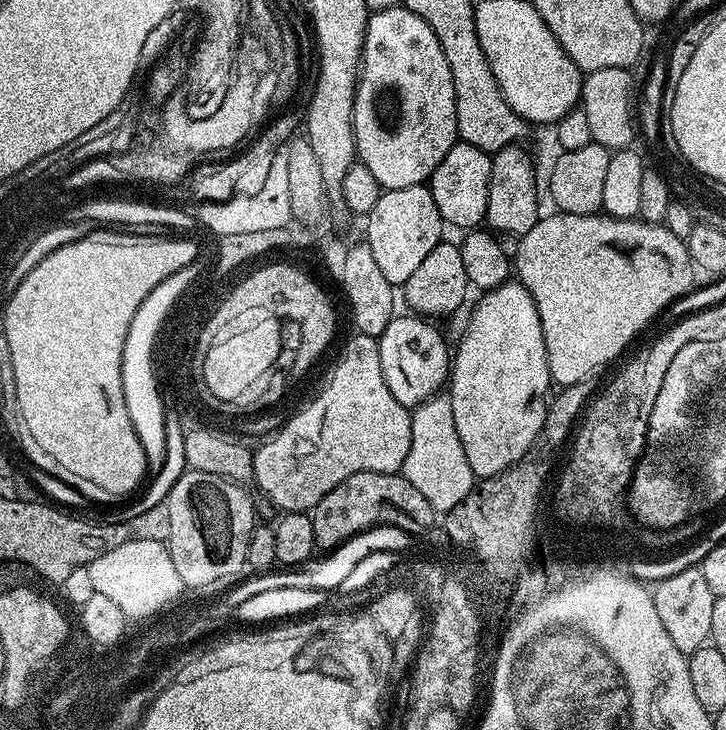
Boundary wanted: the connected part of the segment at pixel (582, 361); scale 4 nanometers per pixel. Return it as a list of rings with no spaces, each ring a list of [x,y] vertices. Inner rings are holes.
[[[559,210],[553,211],[553,213],[553,216],[541,215],[535,226],[526,235],[519,237],[514,266],[516,266],[517,274],[520,275],[517,276],[519,283],[524,285],[530,298],[534,298],[534,306],[538,310],[538,318],[542,322],[542,336],[546,346],[546,358],[548,359],[548,369],[552,375],[552,384],[563,386],[595,377],[595,372],[603,364],[610,363],[660,311],[664,312],[681,296],[691,292],[694,288],[694,283],[692,283],[694,265],[688,253],[687,243],[679,240],[663,223],[650,224],[641,218],[621,218],[607,214],[579,216],[578,214],[566,214]]]

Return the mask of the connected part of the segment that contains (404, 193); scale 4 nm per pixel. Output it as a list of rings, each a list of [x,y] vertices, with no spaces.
[[[424,184],[381,191],[374,210],[367,214],[366,223],[366,241],[370,244],[371,253],[383,277],[393,286],[403,286],[408,281],[426,254],[442,243],[443,236],[440,235],[446,231],[444,219],[438,214],[438,206],[434,206],[432,189]]]

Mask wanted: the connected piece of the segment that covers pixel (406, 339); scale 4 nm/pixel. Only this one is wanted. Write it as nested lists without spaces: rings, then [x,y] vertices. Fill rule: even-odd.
[[[396,314],[386,326],[385,332],[379,336],[380,357],[382,358],[382,378],[386,378],[386,386],[390,386],[390,394],[398,398],[398,402],[406,409],[414,410],[418,405],[425,404],[431,396],[437,395],[449,383],[453,353],[450,344],[444,341],[444,336],[435,328],[431,319],[419,314]]]

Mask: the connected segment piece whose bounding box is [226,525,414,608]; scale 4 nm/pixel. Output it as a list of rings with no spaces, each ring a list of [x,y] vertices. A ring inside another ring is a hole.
[[[380,525],[370,528],[365,532],[360,532],[356,536],[352,536],[347,542],[342,543],[336,549],[329,551],[326,556],[319,559],[318,556],[312,557],[310,560],[304,561],[302,564],[291,568],[284,568],[282,572],[267,572],[250,576],[250,579],[244,581],[236,588],[232,589],[226,602],[230,608],[242,604],[251,597],[261,594],[265,591],[274,590],[274,588],[302,588],[302,589],[322,589],[323,586],[340,586],[343,587],[360,568],[358,567],[366,558],[375,554],[380,556],[390,552],[407,551],[414,542],[414,538],[409,535],[410,532],[405,528],[390,527],[388,525]]]

